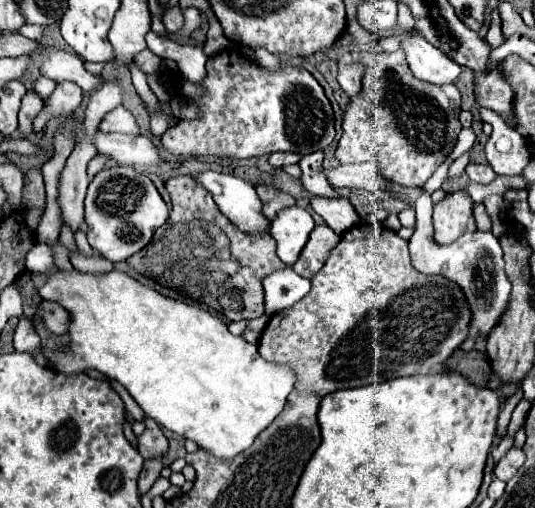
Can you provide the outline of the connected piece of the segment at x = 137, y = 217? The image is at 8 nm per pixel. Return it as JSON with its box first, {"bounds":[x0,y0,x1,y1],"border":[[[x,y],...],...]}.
{"bounds":[86,166,168,262],"border":[[[130,166],[104,168],[94,176],[86,194],[86,224],[90,246],[110,262],[122,262],[140,252],[154,236],[156,228],[166,224],[168,206],[154,182]]]}

